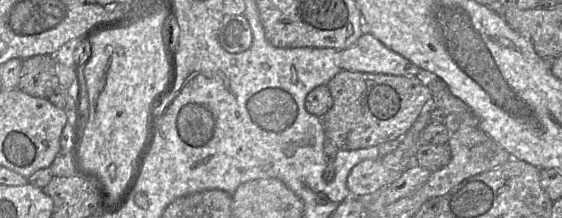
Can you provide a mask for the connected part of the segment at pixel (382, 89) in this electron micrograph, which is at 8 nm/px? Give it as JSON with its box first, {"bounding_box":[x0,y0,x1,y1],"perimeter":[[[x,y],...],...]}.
{"bounding_box":[321,70,432,151],"perimeter":[[[341,70],[326,85],[333,97],[333,105],[321,118],[325,136],[338,149],[346,151],[378,146],[390,140],[401,139],[418,118],[426,101],[432,97],[430,89],[416,76]]]}

